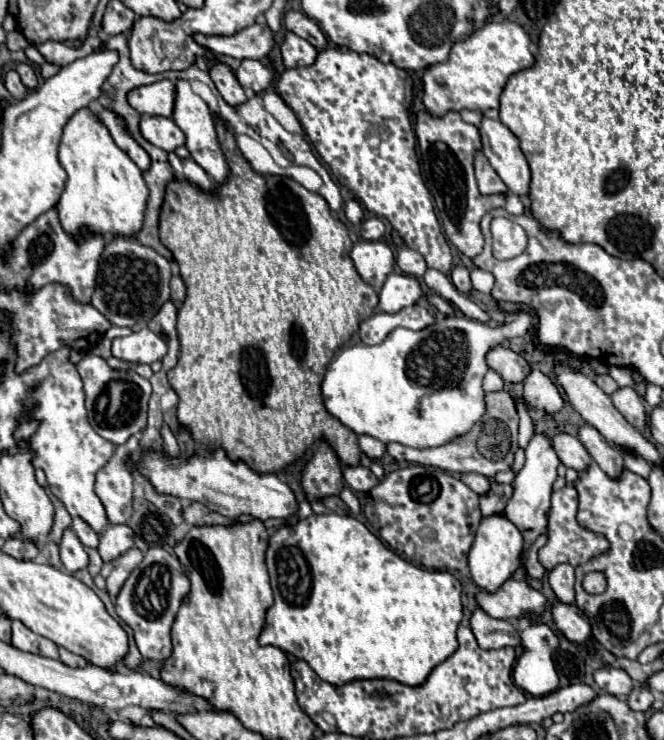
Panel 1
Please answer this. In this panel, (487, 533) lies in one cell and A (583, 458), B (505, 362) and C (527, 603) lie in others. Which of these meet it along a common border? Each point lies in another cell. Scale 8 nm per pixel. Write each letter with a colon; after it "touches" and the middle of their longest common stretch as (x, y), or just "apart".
A: apart
B: apart
C: touches (498, 588)

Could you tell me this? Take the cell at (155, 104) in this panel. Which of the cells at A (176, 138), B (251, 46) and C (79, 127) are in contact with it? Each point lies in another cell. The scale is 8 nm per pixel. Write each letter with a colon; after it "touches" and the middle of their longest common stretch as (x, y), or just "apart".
A: touches (157, 115)
B: apart
C: apart

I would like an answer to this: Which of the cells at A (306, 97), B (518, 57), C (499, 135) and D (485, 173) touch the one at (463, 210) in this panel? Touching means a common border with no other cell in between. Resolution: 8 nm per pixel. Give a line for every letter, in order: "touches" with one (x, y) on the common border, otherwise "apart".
A: touches (428, 188)
B: touches (442, 114)
C: touches (479, 137)
D: touches (476, 182)

